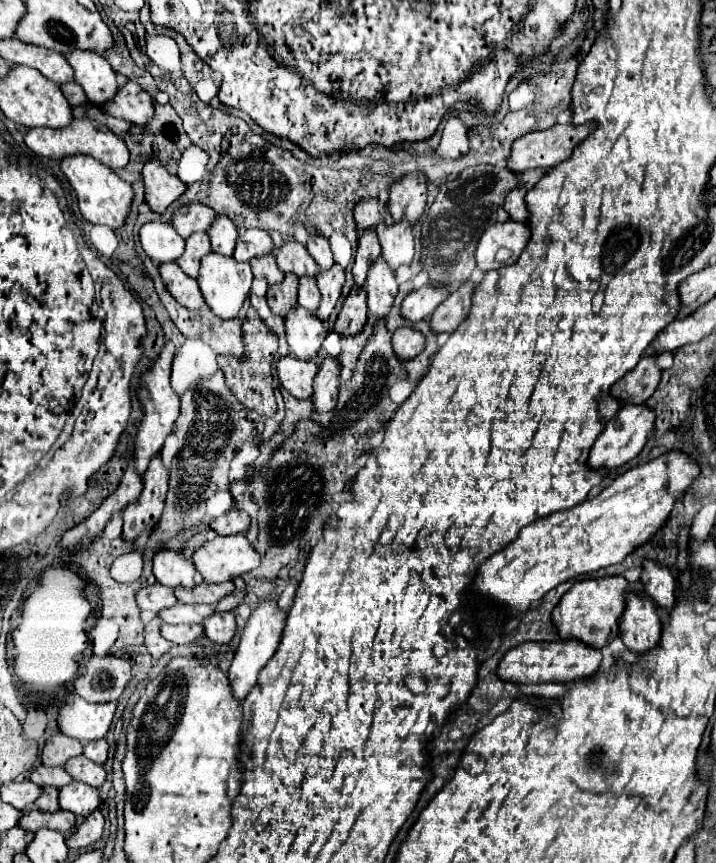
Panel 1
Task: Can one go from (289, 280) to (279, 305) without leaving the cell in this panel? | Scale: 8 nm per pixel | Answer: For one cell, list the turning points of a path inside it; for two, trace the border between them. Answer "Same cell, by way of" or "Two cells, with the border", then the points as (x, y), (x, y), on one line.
Same cell, by way of (284, 302)

